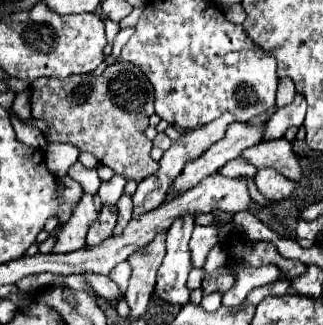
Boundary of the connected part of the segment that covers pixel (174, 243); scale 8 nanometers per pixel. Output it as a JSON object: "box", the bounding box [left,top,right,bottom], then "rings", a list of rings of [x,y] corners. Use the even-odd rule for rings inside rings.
{"box":[153,213,195,307],"rings":[[[187,213],[173,221],[167,231],[167,255],[157,271],[157,285],[153,295],[169,305],[183,307],[189,303],[189,291],[185,287],[187,275],[191,271],[189,239],[195,227],[195,215]]]}

